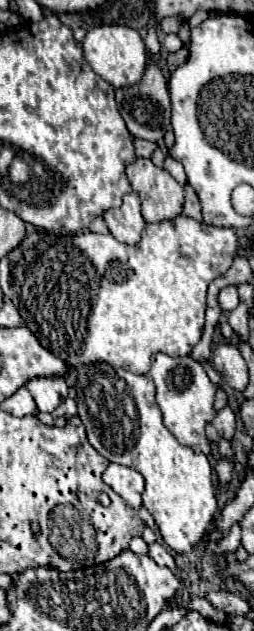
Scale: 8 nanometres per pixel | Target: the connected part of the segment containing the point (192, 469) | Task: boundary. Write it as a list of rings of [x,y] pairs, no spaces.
[[[107,363],[81,365],[77,367],[77,405],[79,417],[87,427],[89,443],[111,463],[131,467],[145,477],[143,505],[153,515],[165,545],[169,545],[177,553],[191,553],[193,547],[203,541],[217,511],[213,473],[205,455],[195,453],[191,447],[181,445],[163,425],[161,411],[155,403],[153,381],[147,375],[135,375],[125,369],[111,367]]]

